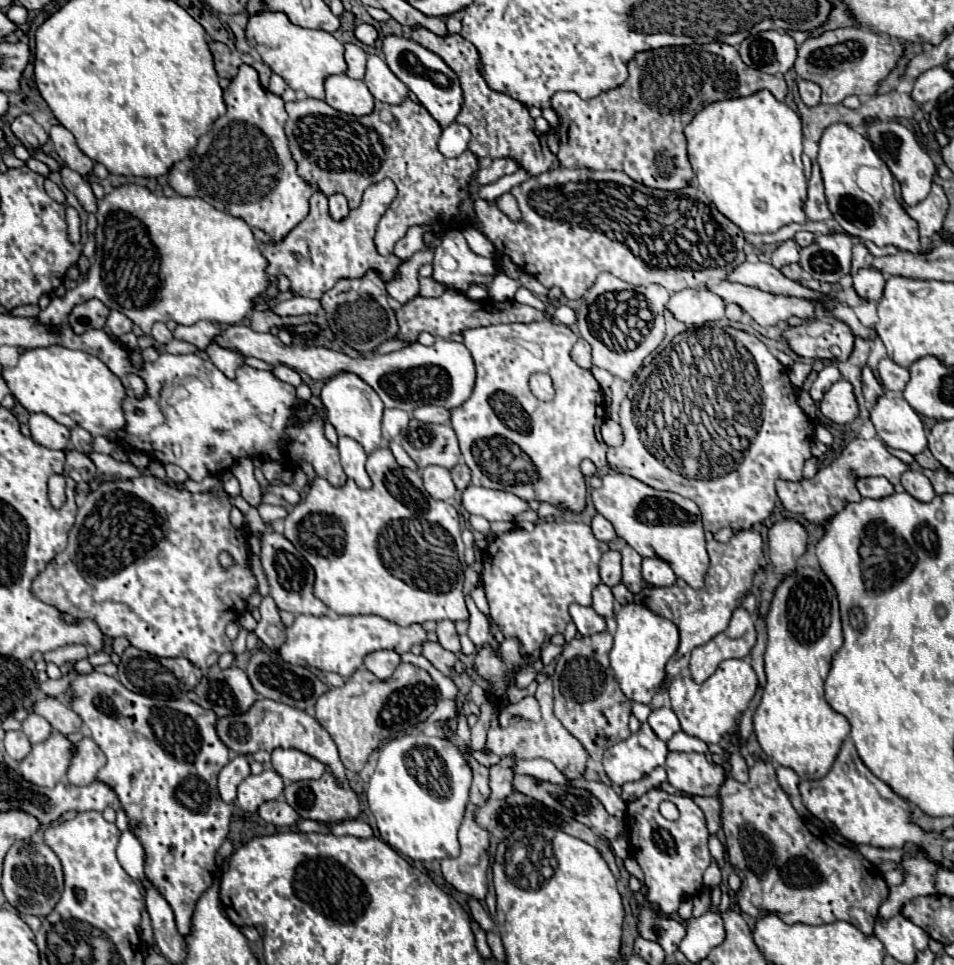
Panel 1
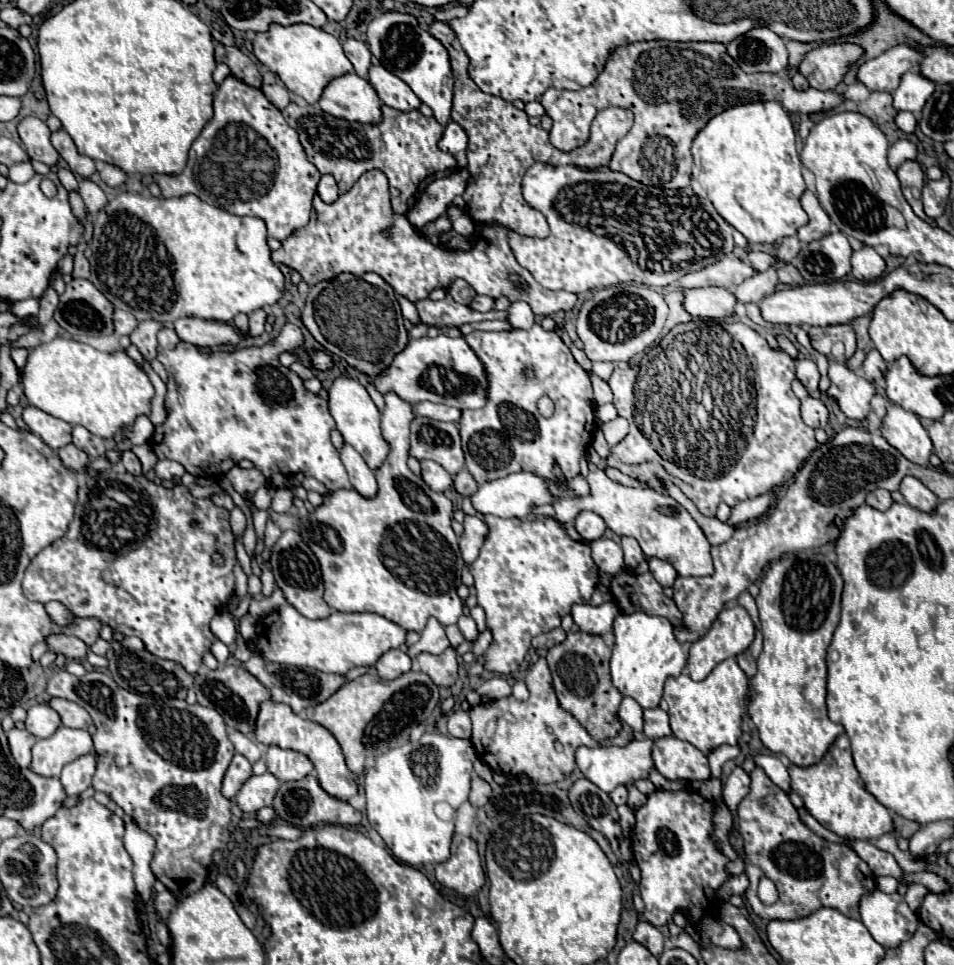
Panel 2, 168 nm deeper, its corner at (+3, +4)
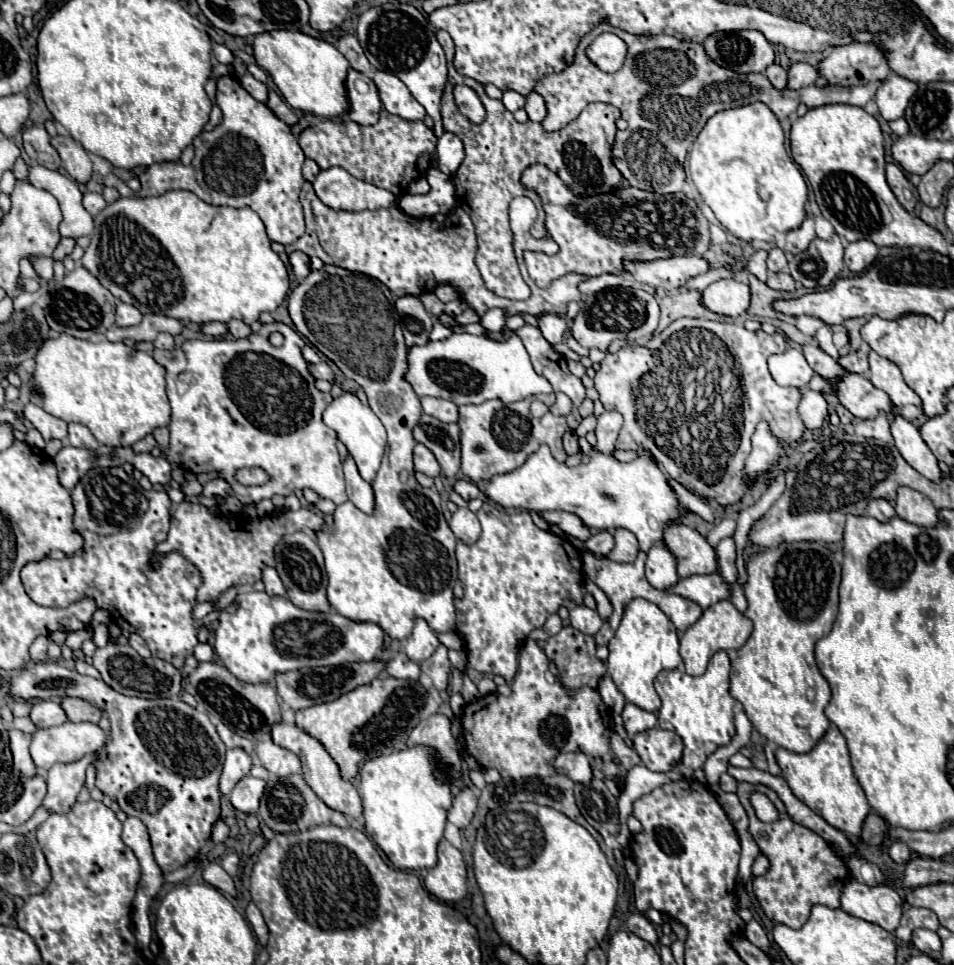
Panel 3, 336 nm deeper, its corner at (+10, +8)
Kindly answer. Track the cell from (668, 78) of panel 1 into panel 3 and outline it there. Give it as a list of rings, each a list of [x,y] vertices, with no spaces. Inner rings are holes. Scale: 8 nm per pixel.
[[[600,24],[596,26],[590,34],[586,34],[582,38],[582,42],[578,44],[576,50],[576,62],[564,70],[562,74],[550,74],[544,76],[542,80],[536,82],[536,92],[544,98],[548,114],[542,120],[544,130],[548,132],[556,132],[562,130],[568,122],[572,122],[590,102],[608,102],[612,106],[618,106],[622,112],[622,118],[628,122],[628,130],[618,132],[614,146],[612,146],[612,160],[614,166],[622,172],[622,176],[630,182],[630,186],[642,188],[642,190],[652,190],[658,194],[672,194],[672,192],[680,192],[684,186],[684,158],[686,158],[686,150],[688,146],[696,140],[696,136],[700,134],[700,130],[704,128],[704,124],[708,122],[710,116],[714,116],[720,110],[728,110],[728,108],[738,108],[738,106],[746,106],[752,102],[764,102],[770,106],[770,110],[780,118],[780,116],[792,116],[796,112],[796,108],[800,104],[806,104],[808,108],[818,108],[818,106],[826,106],[826,104],[850,104],[850,106],[860,106],[864,108],[876,94],[878,86],[882,82],[872,82],[860,88],[844,88],[844,86],[826,86],[826,88],[818,88],[818,86],[810,86],[810,94],[800,94],[800,90],[778,90],[772,86],[772,82],[766,78],[766,74],[736,74],[728,68],[716,66],[716,62],[712,62],[708,58],[708,54],[704,54],[704,46],[696,44],[696,42],[686,42],[680,38],[672,38],[668,34],[658,34],[658,36],[634,36],[628,34],[620,28],[608,26],[608,24]],[[602,32],[612,32],[616,36],[620,36],[626,44],[628,44],[628,54],[624,60],[624,66],[618,72],[602,72],[588,56],[586,56],[586,48],[592,44],[592,38],[596,38]]]

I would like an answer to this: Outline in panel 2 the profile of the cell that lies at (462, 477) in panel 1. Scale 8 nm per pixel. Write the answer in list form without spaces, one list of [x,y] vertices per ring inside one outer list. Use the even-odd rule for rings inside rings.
[[[461,470],[459,474],[453,476],[453,484],[455,484],[455,490],[461,494],[461,496],[471,496],[477,492],[477,482],[475,478],[471,478],[471,474],[467,470]]]

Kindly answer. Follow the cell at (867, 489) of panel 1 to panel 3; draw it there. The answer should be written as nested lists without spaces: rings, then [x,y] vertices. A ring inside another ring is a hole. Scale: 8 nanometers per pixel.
[[[874,498],[874,500],[868,504],[866,514],[872,516],[872,518],[876,518],[876,520],[880,520],[880,522],[886,522],[886,520],[890,520],[896,512],[894,512],[894,508],[892,508],[884,498]]]

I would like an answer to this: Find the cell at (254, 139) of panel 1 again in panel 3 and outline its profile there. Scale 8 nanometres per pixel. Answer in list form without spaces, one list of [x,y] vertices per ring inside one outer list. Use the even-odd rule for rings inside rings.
[[[220,76],[216,80],[216,104],[222,110],[222,122],[212,132],[202,132],[194,138],[194,160],[192,164],[152,164],[142,172],[138,178],[142,182],[140,196],[160,196],[170,190],[190,190],[200,200],[214,204],[214,206],[230,206],[230,208],[244,208],[250,206],[264,222],[266,234],[272,242],[292,244],[304,234],[304,214],[300,206],[300,186],[304,184],[302,166],[304,166],[304,152],[300,150],[298,138],[284,124],[280,118],[268,110],[266,104],[254,100],[242,84],[234,76]]]

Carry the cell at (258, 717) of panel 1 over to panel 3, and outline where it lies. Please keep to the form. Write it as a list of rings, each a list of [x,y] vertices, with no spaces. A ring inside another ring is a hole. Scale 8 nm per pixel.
[[[276,722],[272,724],[272,730],[270,730],[270,736],[274,740],[274,744],[294,752],[300,762],[302,762],[302,772],[304,772],[304,780],[308,782],[308,786],[320,796],[320,800],[324,804],[328,804],[330,808],[350,816],[350,818],[358,818],[362,814],[362,802],[360,802],[360,796],[358,796],[358,790],[354,788],[352,782],[344,780],[342,774],[340,774],[340,768],[338,764],[334,762],[334,758],[328,754],[328,750],[324,750],[322,742],[312,738],[306,730],[298,728],[296,724],[286,724],[286,722]]]

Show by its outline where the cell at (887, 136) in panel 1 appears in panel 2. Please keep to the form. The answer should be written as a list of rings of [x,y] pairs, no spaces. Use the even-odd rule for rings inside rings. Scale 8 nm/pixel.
[[[907,160],[905,166],[899,166],[899,168],[897,168],[897,178],[899,178],[899,182],[901,182],[903,196],[905,196],[905,200],[909,202],[909,206],[913,208],[913,212],[915,212],[917,216],[921,216],[921,219],[929,222],[931,226],[937,226],[936,222],[923,212],[921,188],[923,188],[923,182],[925,182],[925,174],[923,174],[923,170],[919,168],[919,164],[917,164],[915,160]]]

